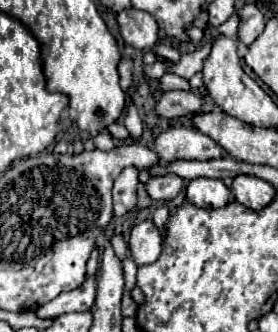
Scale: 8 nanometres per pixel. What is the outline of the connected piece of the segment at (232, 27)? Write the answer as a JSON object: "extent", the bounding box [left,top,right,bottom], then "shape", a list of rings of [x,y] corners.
{"extent":[213,16,237,40],"shape":[[[231,16],[223,26],[219,26],[219,28],[213,30],[213,32],[217,32],[217,34],[213,34],[213,38],[217,38],[219,34],[225,34],[225,36],[237,40],[237,16]]]}

